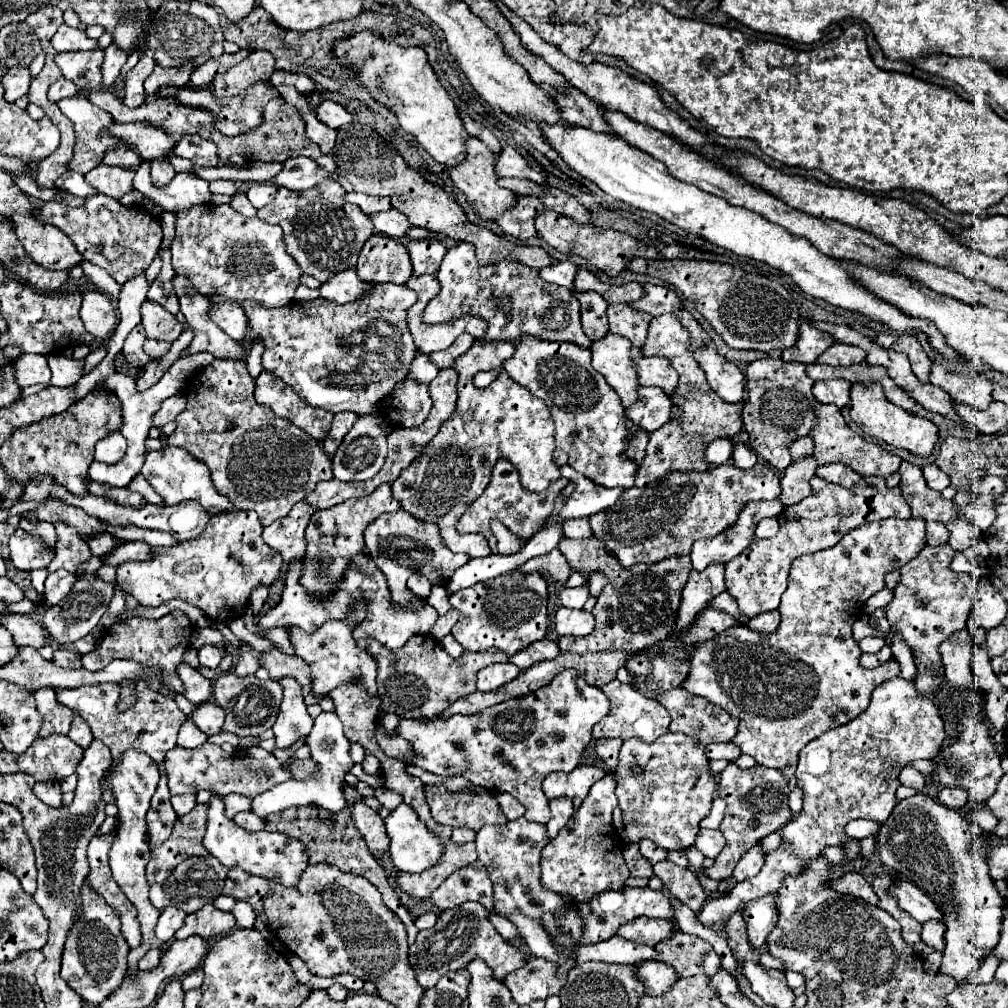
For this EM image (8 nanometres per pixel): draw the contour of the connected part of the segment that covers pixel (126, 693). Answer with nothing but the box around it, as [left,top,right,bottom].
[118,680,138,712]

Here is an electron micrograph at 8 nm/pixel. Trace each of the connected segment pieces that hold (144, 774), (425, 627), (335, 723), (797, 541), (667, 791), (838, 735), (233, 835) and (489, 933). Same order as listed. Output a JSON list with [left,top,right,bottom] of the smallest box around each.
[[104,750,162,972],[258,552,438,650],[252,712,354,818],[726,476,910,618],[614,732,716,850],[698,676,946,924],[204,794,308,886],[408,902,526,990]]

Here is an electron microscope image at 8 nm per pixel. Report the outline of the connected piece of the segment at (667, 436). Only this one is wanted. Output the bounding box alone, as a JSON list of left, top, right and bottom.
[636,314,742,486]

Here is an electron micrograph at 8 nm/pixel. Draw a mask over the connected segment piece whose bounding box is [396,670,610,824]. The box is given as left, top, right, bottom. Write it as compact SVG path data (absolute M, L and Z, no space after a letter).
M576 670L560 672L550 684L544 688L522 696L512 698L502 704L490 706L476 716L456 714L448 720L400 720L396 732L412 744L412 756L406 756L404 762L420 766L438 776L464 776L470 784L488 788L490 792L508 792L520 804L526 806L524 818L528 822L546 824L550 810L548 798L542 792L542 780L550 772L572 772L580 760L588 744L592 742L594 724L610 710L610 702L604 692L596 686L590 686L584 676Z

